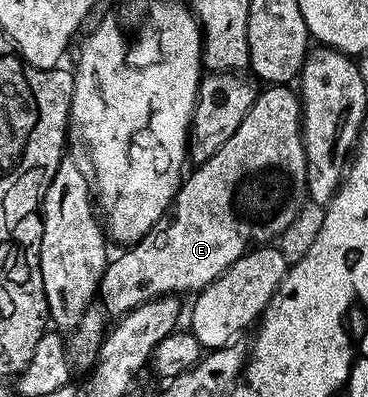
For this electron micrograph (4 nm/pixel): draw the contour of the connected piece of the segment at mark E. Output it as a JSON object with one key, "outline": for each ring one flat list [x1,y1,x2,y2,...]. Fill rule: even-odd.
{"outline":[[288,84,274,85,262,88,257,95,257,101,247,111,247,115,243,119,243,123,239,123,239,131,235,131,235,135,231,135,231,139,227,139,227,143,223,143,223,147,219,147,219,151,215,151,208,159,200,162,196,166,197,170,190,172,184,178,181,190,177,192,177,200,171,206,171,218,162,219,141,238,140,241,130,244,126,253,121,253,110,260,109,266,105,268,105,274,101,280,99,290,100,304,105,304,105,309,109,313,117,313,116,315,124,315,148,301,155,301,158,297,168,297,170,295,190,295,196,294,202,289,206,289,208,285,215,279,219,279,219,275,223,275,223,271,227,271,237,260,247,252,247,244,253,237,253,229,274,229,277,233,285,233,297,221,297,216,301,213,301,208,307,205,309,201,309,184,307,183,307,155,305,154,305,139,303,136,303,106,301,98,296,92,289,90]]}

